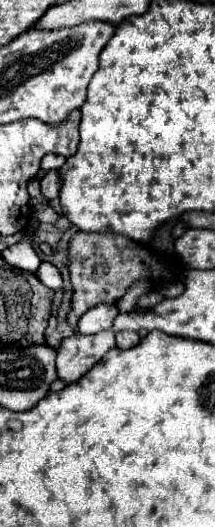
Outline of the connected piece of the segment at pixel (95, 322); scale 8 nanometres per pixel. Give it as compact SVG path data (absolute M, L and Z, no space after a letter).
M92 306L80 320L78 320L78 332L82 334L98 334L102 330L110 330L114 318L118 314L116 306Z

